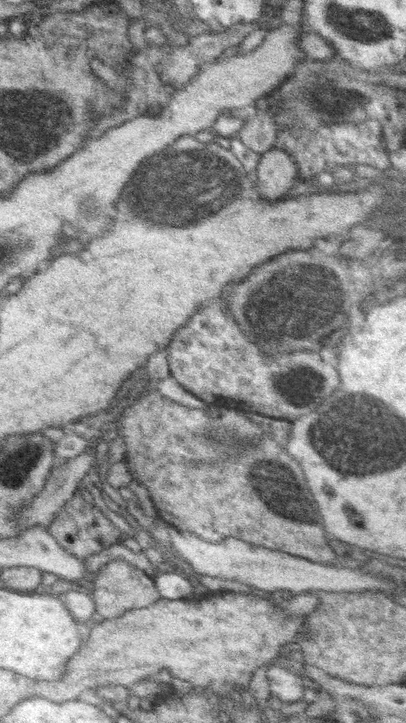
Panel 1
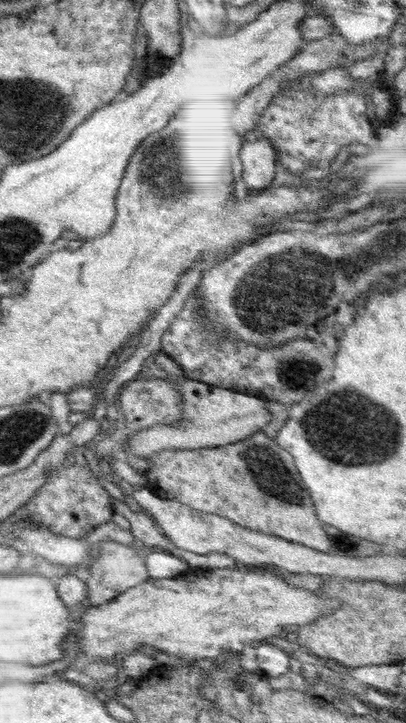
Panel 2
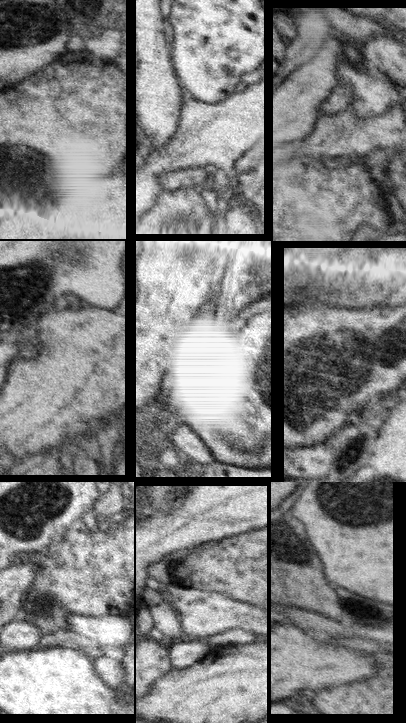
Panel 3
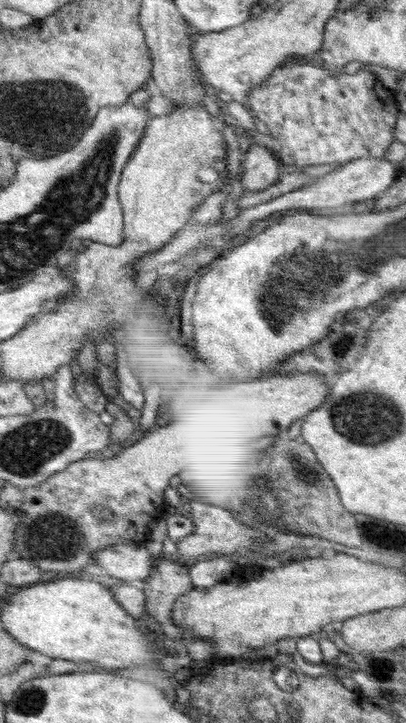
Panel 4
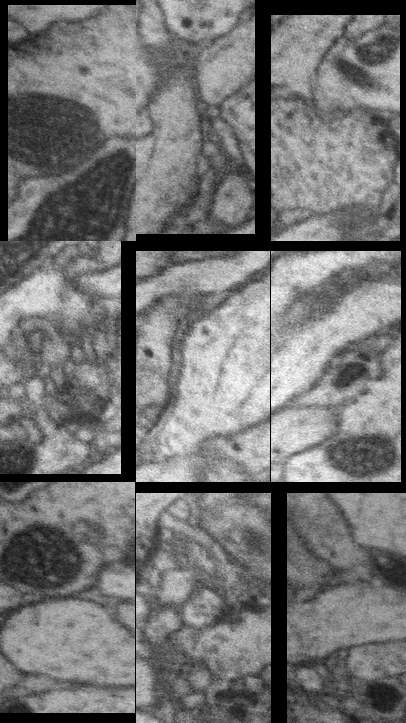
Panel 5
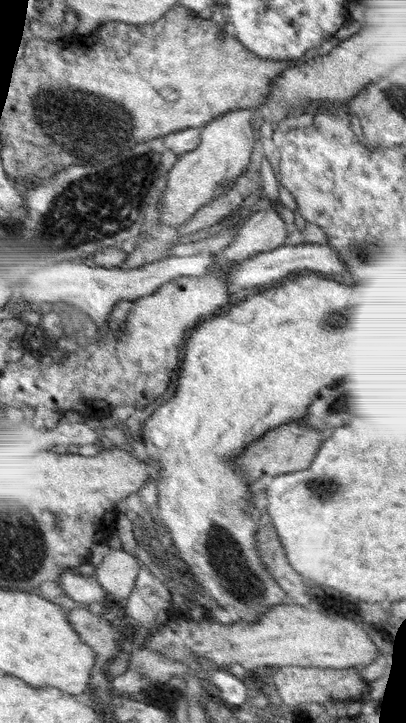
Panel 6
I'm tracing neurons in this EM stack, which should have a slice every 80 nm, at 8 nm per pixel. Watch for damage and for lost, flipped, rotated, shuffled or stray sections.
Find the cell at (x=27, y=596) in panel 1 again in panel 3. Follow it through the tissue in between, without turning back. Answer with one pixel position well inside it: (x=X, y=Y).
(x=55, y=690)

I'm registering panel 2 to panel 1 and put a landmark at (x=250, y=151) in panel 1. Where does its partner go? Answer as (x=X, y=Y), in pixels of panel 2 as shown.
(x=238, y=136)

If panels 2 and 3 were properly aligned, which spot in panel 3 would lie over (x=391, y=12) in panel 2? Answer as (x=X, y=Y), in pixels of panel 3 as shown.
(x=394, y=99)

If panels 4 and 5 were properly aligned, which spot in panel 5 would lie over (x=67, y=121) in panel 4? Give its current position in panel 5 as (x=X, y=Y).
(x=65, y=140)

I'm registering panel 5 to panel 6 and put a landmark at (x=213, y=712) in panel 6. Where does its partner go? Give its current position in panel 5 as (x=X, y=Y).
(x=296, y=705)

